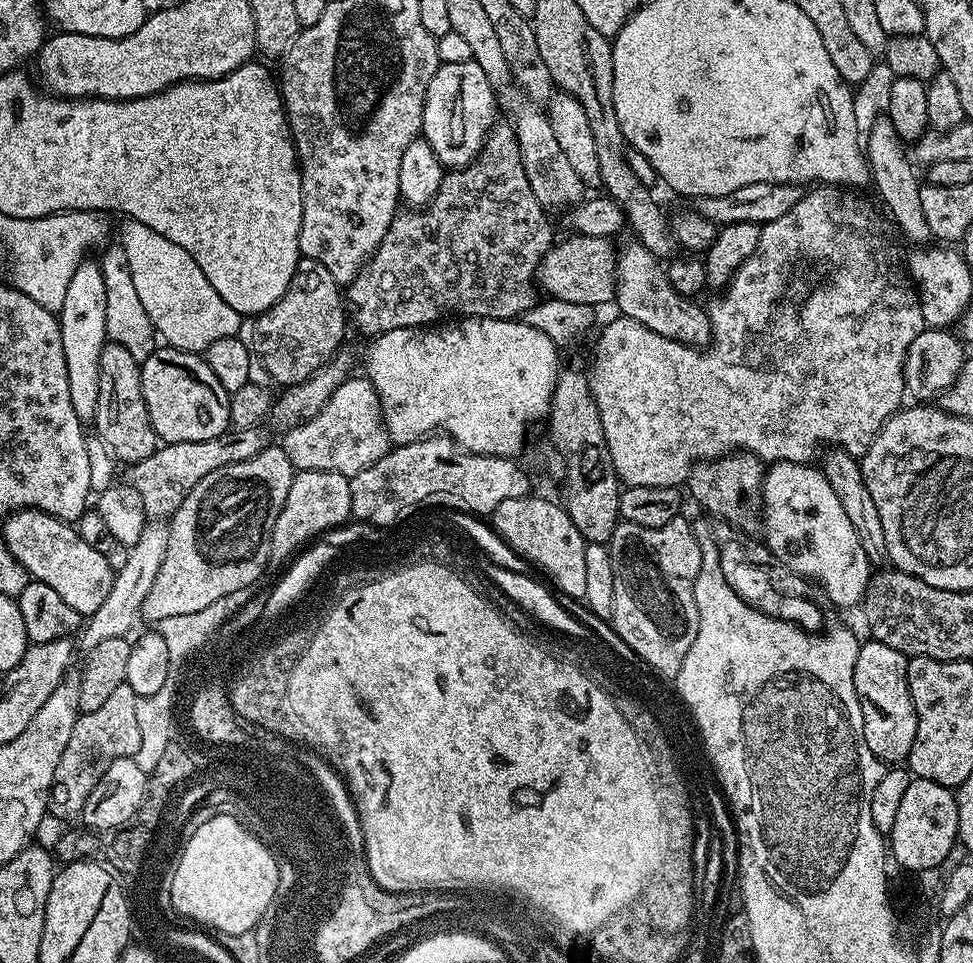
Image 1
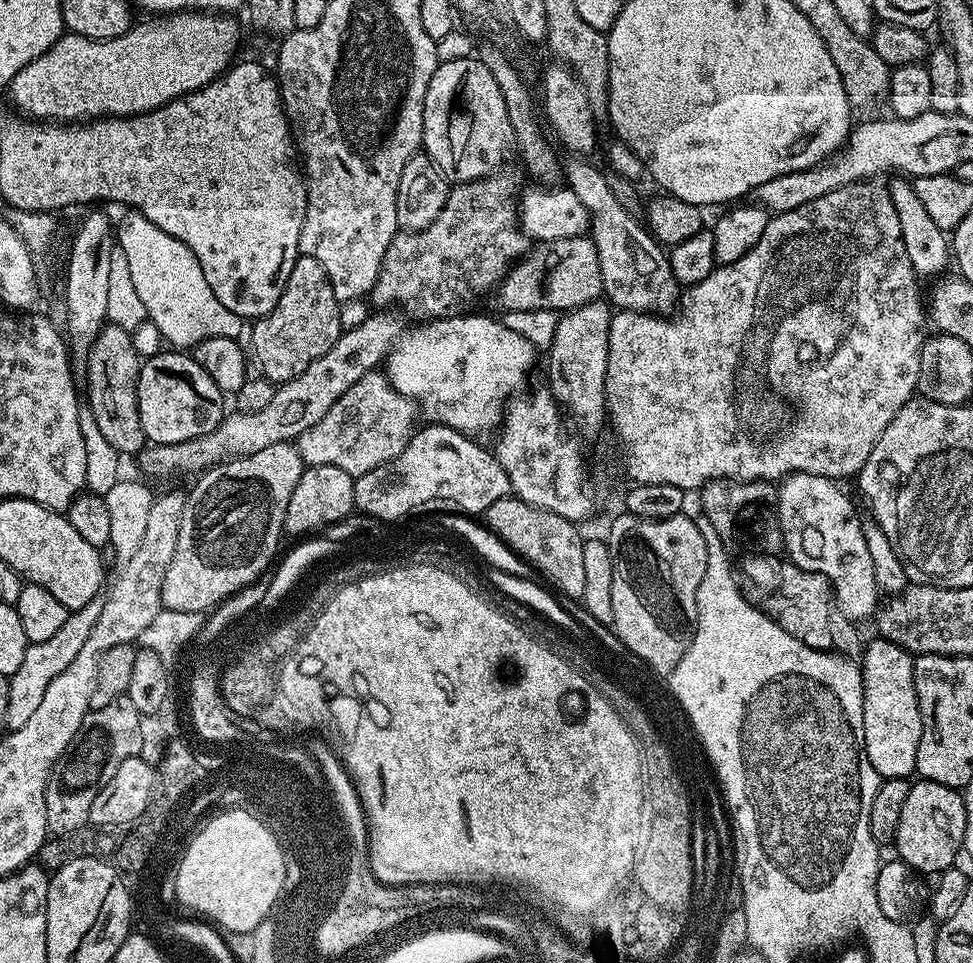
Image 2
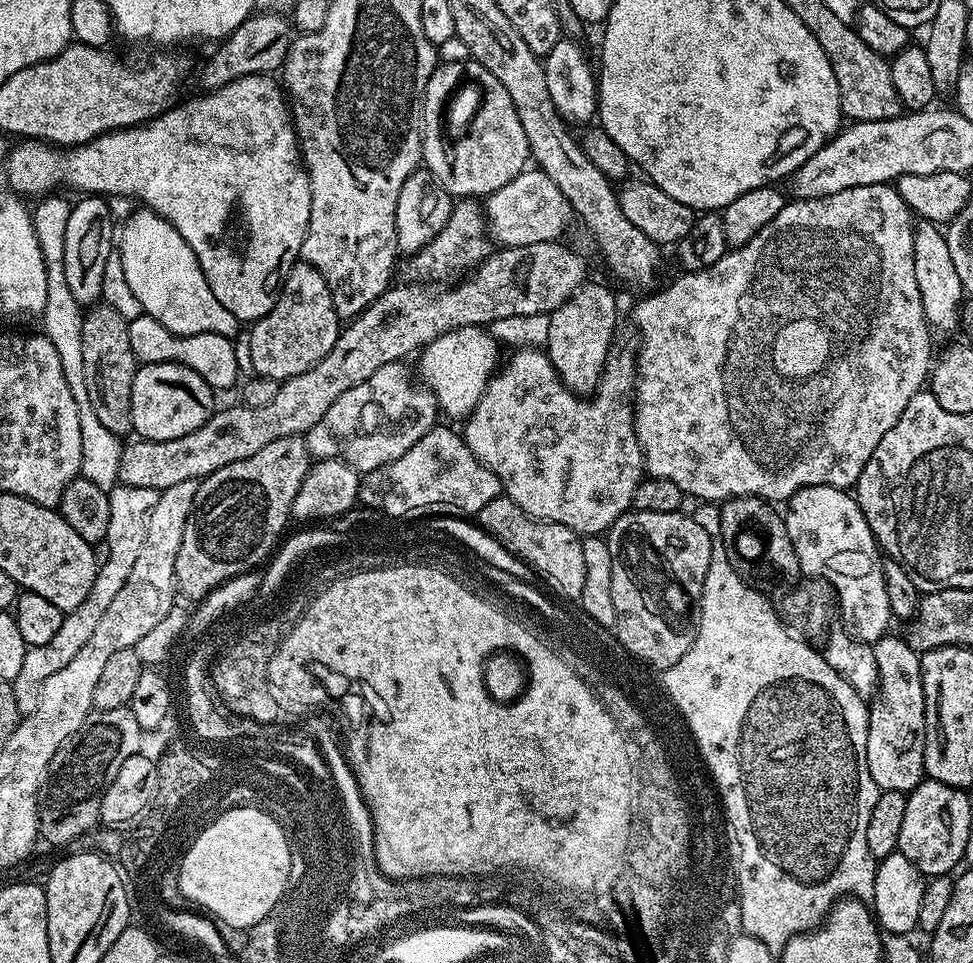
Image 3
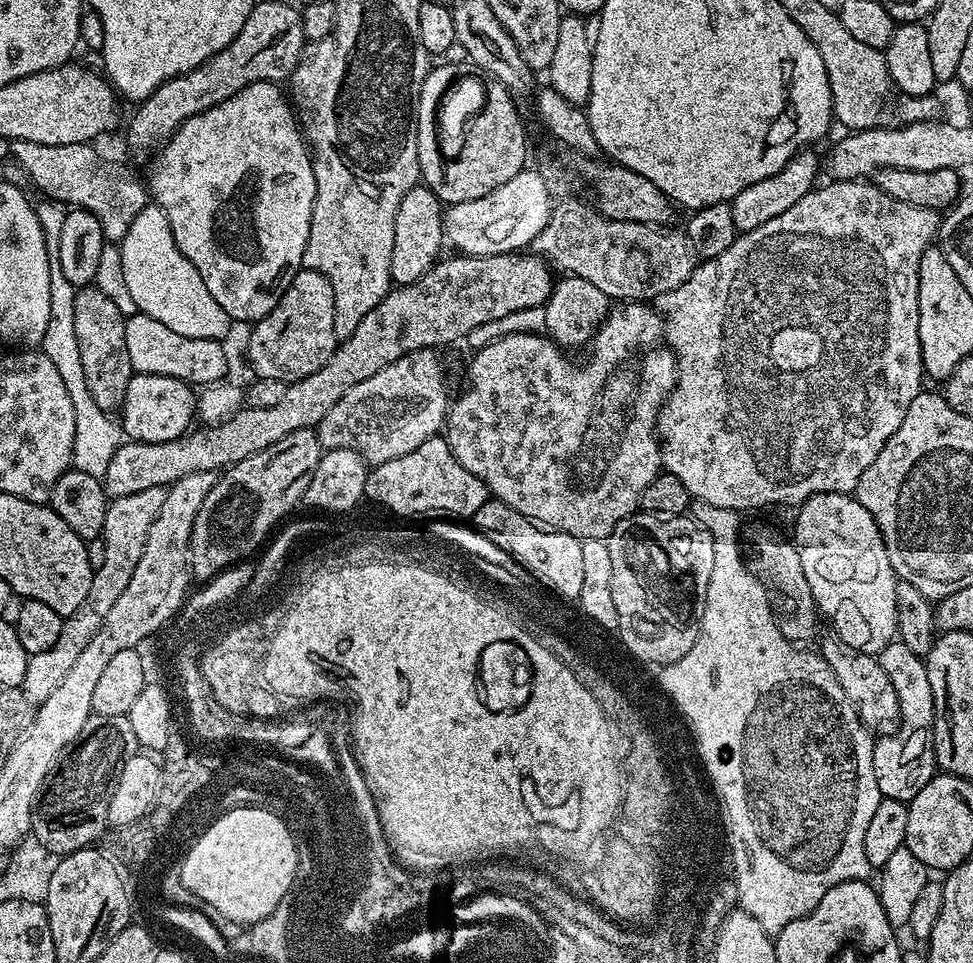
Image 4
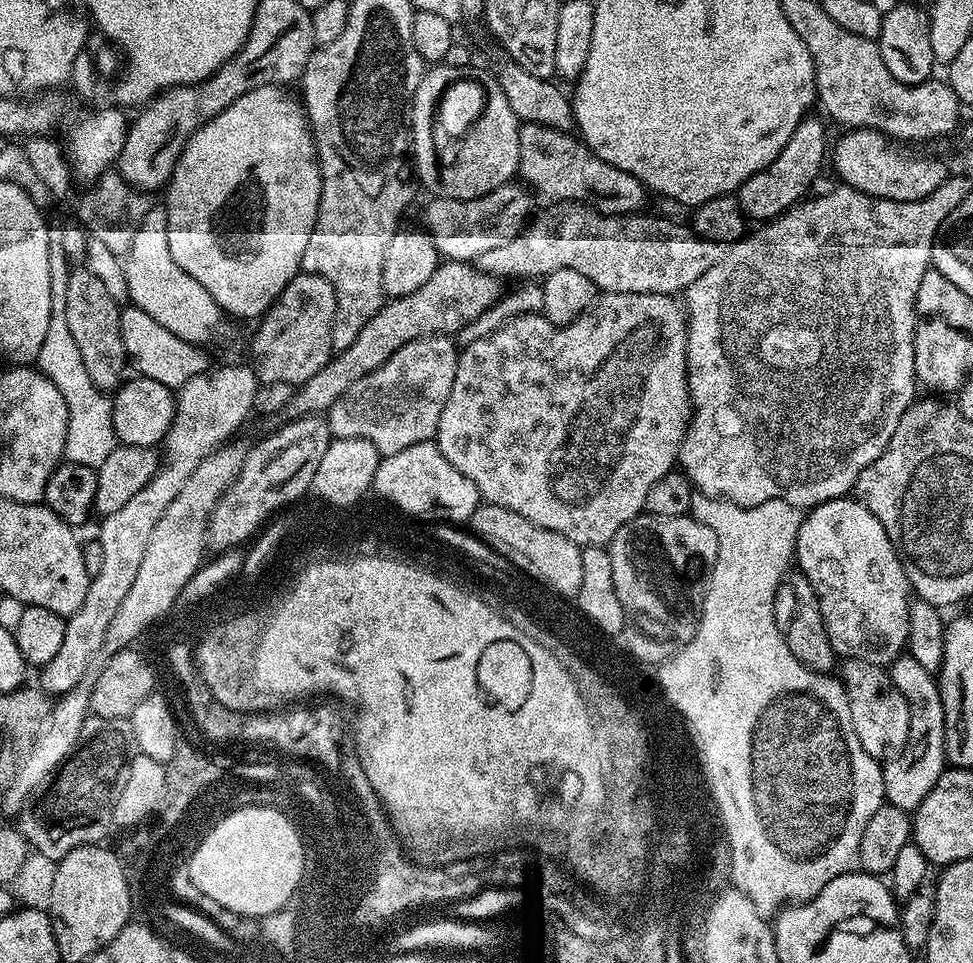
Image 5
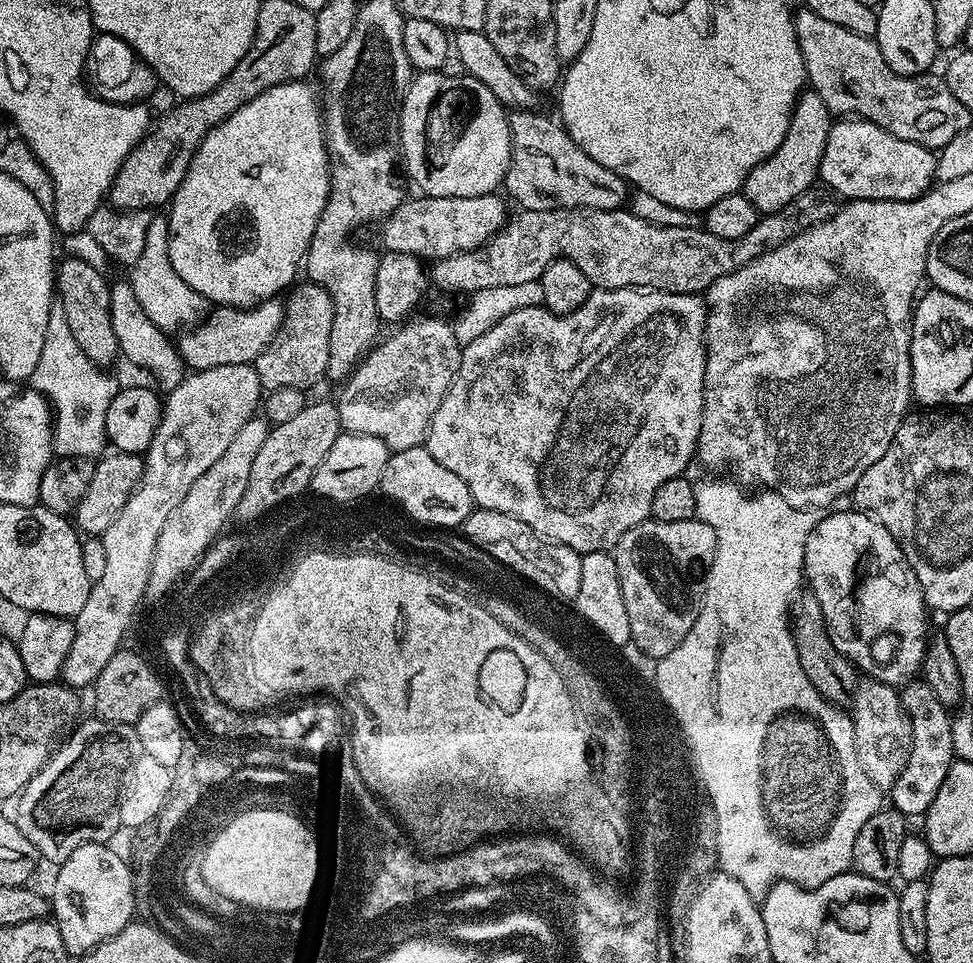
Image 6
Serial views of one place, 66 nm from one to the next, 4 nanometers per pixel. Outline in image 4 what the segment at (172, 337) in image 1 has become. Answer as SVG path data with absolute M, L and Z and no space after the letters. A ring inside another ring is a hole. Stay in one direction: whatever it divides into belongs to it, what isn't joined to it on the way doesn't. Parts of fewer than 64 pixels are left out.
M148 202L118 241L118 247L127 289L138 312L155 318L185 338L225 339L224 335L234 327L234 321L218 302L214 302L210 290L206 290L206 282L202 282L202 274L198 274L194 262L190 262L178 248L178 242L174 242L170 218L166 218L162 206Z

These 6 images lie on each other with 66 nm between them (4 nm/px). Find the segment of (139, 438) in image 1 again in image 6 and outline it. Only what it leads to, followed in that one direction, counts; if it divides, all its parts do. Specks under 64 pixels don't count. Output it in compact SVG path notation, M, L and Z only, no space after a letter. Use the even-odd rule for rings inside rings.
M69 255L61 264L59 261L55 269L54 292L62 302L70 331L82 354L86 354L86 358L90 358L90 362L94 362L99 368L108 370L121 353L110 316L110 280L106 276L103 271L94 269L82 258Z

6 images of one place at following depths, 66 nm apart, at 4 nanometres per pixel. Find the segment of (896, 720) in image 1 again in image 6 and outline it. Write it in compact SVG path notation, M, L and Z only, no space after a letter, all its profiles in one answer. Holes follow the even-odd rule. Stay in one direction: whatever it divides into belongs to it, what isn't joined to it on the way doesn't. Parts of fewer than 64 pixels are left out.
M923 678L907 681L899 689L899 693L902 706L906 706L906 714L910 714L912 745L910 758L890 790L890 804L906 818L920 818L927 812L930 802L934 802L934 794L938 794L938 786L942 786L942 778L946 778L946 770L950 770L954 759L952 716L949 709L944 708L942 702L938 702L934 690L930 690Z

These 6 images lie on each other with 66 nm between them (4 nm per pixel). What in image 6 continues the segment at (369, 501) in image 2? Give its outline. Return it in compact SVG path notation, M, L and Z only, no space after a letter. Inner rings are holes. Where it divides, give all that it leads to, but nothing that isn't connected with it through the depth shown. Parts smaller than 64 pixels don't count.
M421 446L392 452L386 462L386 470L382 470L379 491L388 489L397 500L400 500L405 517L409 521L417 520L417 525L431 526L436 530L456 530L464 523L464 519L474 511L472 495L451 470L446 470L434 454L428 452L427 447Z

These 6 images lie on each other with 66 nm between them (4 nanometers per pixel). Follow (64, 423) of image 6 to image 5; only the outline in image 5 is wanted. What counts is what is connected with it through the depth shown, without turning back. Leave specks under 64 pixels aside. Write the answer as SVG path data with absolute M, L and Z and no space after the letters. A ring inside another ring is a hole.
M44 360L38 367L50 378L50 382L54 382L54 386L58 386L58 390L62 390L62 398L66 398L68 429L64 454L67 463L100 468L102 462L106 462L106 458L110 458L112 451L118 447L111 399L100 392L94 382L90 382L90 374L86 374L86 362L82 360Z

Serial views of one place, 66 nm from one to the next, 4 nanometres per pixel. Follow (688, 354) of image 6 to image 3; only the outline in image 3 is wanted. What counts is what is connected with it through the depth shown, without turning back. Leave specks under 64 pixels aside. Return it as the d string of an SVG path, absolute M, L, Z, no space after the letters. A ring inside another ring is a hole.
M517 347L512 353L513 356L503 361L502 367L488 381L486 390L482 398L477 402L476 408L463 421L462 435L466 446L487 466L497 478L500 479L500 486L503 495L509 496L518 507L528 516L533 516L535 520L549 520L552 524L561 524L571 530L571 532L585 536L599 536L607 533L612 523L633 507L632 499L634 490L638 490L640 481L645 479L646 469L644 466L644 452L640 448L640 443L636 437L636 414L634 411L634 377L638 372L638 364L628 352L613 351L605 362L604 372L601 374L600 384L590 398L583 395L576 395L571 392L559 378L546 351L539 347Z

